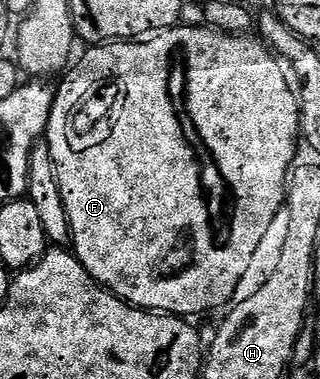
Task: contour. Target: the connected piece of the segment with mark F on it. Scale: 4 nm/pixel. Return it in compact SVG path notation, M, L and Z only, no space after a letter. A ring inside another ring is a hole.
M209 26L182 27L167 28L137 42L107 42L87 47L85 49L87 52L79 58L78 65L76 60L73 67L61 77L62 85L57 85L44 140L50 145L60 194L64 198L64 210L68 210L72 251L84 266L84 270L88 270L88 274L96 283L136 308L145 308L159 314L194 318L190 316L210 312L221 304L229 305L235 299L234 291L237 290L238 283L245 278L246 271L249 270L262 239L269 234L278 212L280 216L283 211L291 169L296 164L294 155L298 152L298 140L300 144L302 113L297 91L292 87L291 77L283 61L275 56L261 39L250 34L220 32ZM110 72L122 78L128 90L128 102L122 104L126 108L126 116L120 120L116 120L116 116L106 112L104 108L86 108L88 88L96 84L98 78L104 78ZM82 96L84 102L80 102L80 108L76 108L74 114L68 118L72 106L76 106ZM98 112L102 114L100 120L96 120Z

